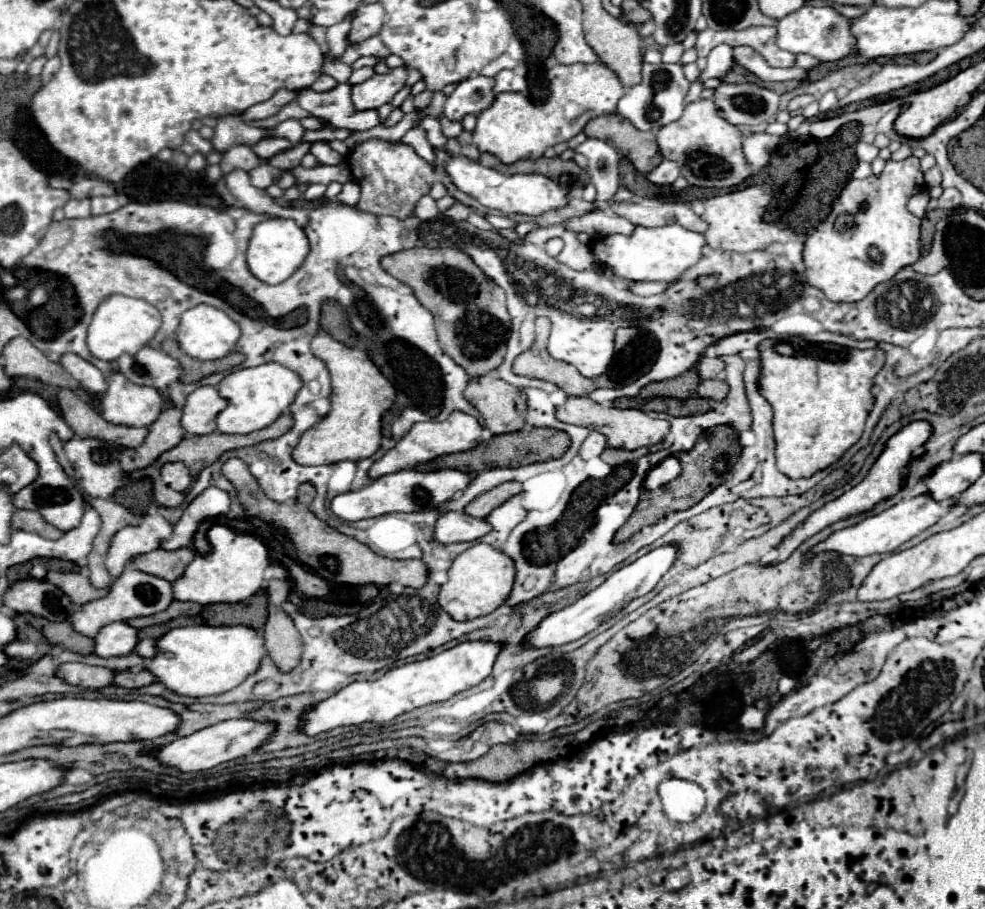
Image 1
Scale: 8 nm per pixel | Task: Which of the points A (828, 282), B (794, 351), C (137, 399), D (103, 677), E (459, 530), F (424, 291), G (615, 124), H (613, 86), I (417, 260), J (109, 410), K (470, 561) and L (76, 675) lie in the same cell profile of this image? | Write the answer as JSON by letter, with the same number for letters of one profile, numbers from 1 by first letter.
{"A":1,"B":2,"C":3,"D":4,"E":5,"F":6,"G":7,"H":8,"I":6,"J":3,"K":9,"L":4}

